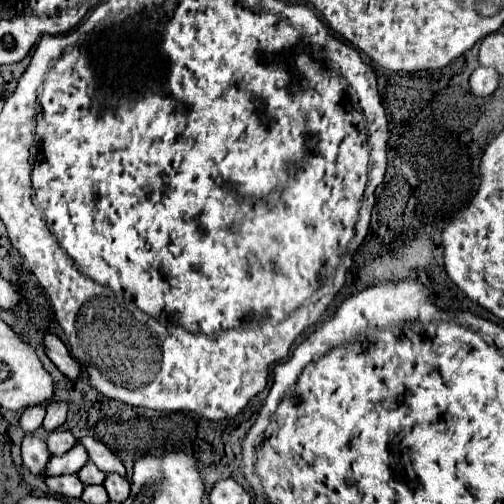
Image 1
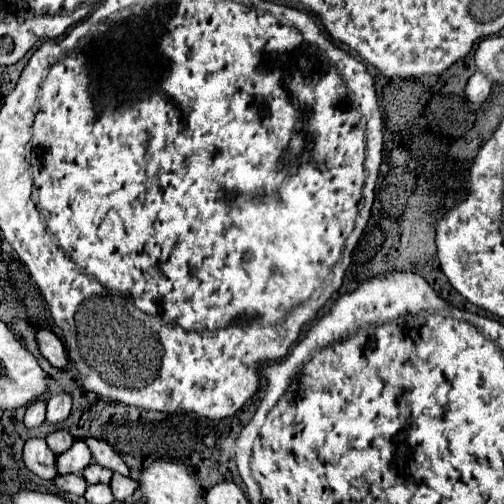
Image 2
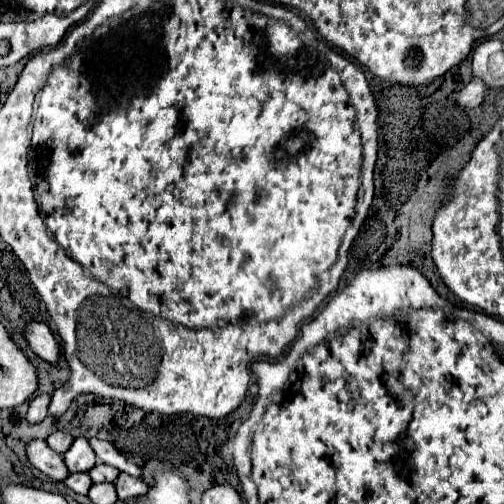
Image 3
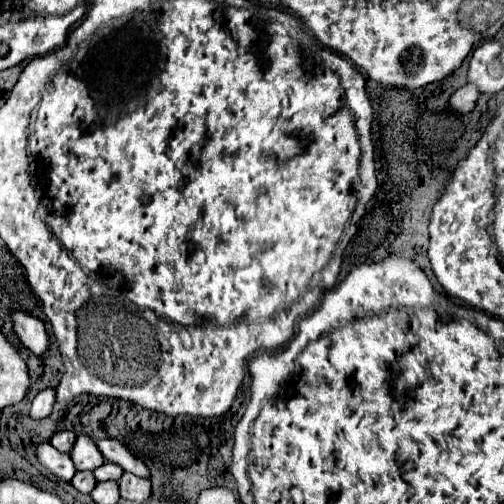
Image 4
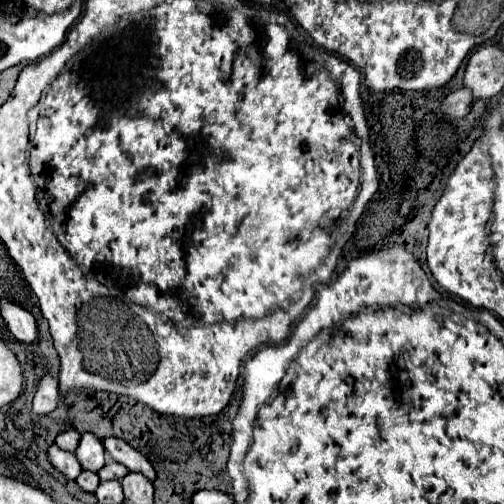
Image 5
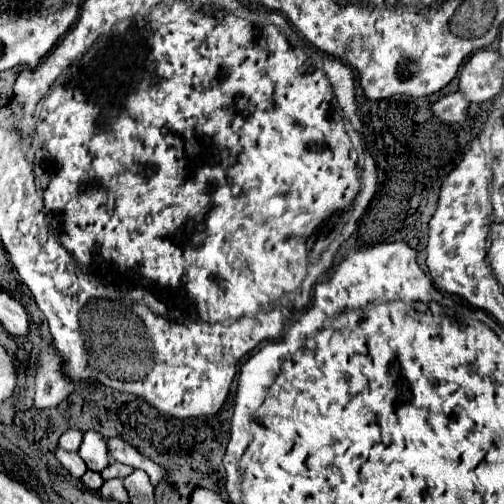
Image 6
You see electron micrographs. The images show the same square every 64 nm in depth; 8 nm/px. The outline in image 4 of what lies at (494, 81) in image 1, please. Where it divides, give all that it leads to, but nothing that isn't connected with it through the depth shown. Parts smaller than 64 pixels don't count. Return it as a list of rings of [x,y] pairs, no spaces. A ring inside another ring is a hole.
[[[466,84],[466,86],[462,86],[460,90],[456,90],[456,92],[450,96],[450,106],[452,106],[456,112],[466,114],[466,112],[474,110],[478,98],[480,98],[480,90],[478,90],[478,86],[474,86],[474,84]]]

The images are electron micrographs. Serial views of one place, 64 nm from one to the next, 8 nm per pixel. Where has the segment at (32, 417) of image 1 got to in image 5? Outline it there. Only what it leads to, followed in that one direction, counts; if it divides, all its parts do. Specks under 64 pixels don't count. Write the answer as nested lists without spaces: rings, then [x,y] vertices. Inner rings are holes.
[[[44,376],[44,378],[40,380],[40,384],[38,384],[38,390],[36,390],[36,396],[34,396],[32,412],[38,414],[38,416],[50,414],[50,412],[56,408],[58,398],[60,398],[58,380],[52,378],[52,376]]]

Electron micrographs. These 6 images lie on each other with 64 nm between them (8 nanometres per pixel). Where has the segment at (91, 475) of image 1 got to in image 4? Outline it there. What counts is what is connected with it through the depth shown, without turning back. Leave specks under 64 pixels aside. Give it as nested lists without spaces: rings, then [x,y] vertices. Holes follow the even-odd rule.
[[[104,462],[102,466],[98,466],[98,468],[94,470],[94,476],[96,476],[98,482],[104,482],[104,480],[120,480],[122,470],[120,470],[120,466],[116,466],[116,464]]]

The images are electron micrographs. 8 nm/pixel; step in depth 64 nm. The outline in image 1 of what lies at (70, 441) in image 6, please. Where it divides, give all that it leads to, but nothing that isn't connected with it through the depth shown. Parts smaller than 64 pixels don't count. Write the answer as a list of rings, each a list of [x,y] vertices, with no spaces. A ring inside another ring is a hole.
[[[56,430],[56,432],[48,434],[46,444],[48,444],[48,450],[52,456],[62,456],[74,448],[76,438],[68,430]]]

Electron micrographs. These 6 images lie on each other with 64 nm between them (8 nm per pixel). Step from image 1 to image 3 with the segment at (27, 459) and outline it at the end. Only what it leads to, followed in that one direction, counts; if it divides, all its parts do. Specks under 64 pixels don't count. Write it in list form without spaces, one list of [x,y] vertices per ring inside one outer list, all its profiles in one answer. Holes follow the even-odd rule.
[[[32,440],[26,446],[26,456],[28,456],[30,466],[34,466],[36,470],[40,470],[52,480],[64,480],[64,476],[68,476],[62,456],[54,452],[52,448],[48,448],[46,440]]]

